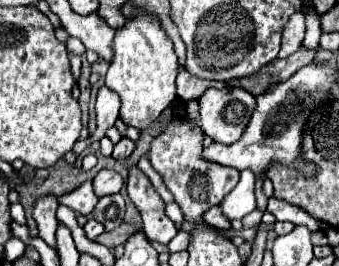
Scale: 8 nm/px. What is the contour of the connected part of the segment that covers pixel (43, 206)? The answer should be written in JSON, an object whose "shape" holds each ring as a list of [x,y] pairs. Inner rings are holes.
{"shape":[[[42,196],[34,202],[34,210],[32,216],[38,224],[38,236],[56,250],[56,228],[58,228],[58,220],[56,220],[56,196]]]}

